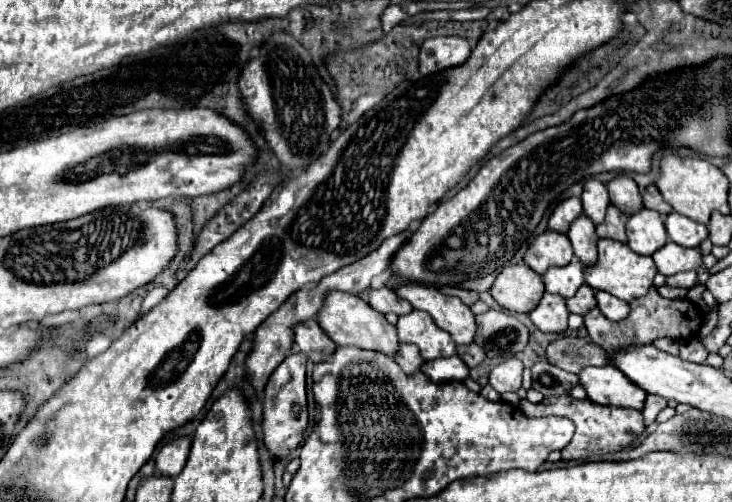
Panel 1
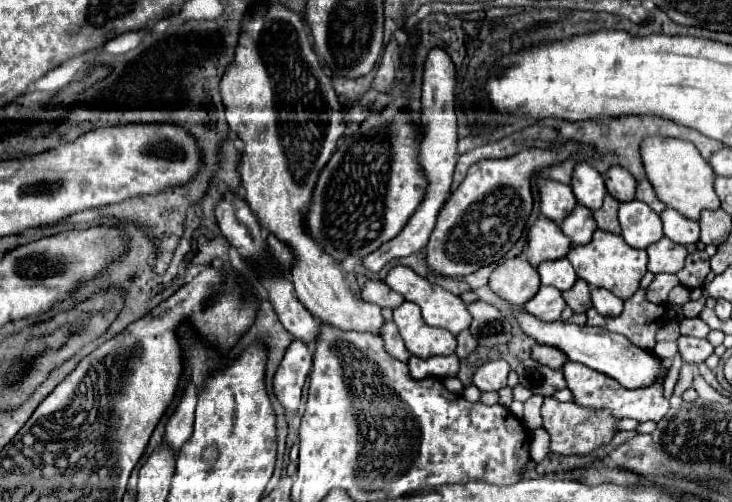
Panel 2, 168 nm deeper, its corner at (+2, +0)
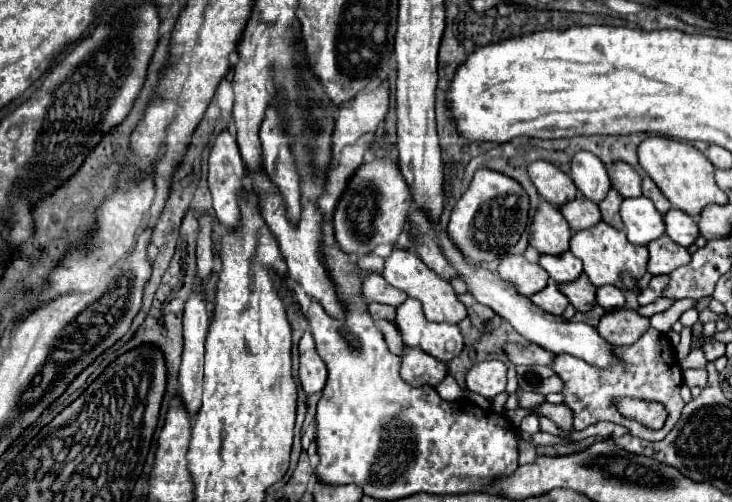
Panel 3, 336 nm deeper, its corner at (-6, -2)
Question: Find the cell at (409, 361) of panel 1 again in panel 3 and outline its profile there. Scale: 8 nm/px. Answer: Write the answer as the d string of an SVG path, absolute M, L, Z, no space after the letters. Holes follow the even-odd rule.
M379 320L379 322L377 322L377 326L381 328L381 332L383 332L383 336L385 336L385 342L387 342L389 350L391 350L393 354L401 356L401 354L403 354L405 344L403 344L403 340L401 340L399 330L395 328L395 324L393 324L393 322L389 322L389 320Z

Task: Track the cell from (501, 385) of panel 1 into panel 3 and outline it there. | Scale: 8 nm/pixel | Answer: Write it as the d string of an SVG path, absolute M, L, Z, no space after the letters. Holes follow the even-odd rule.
M489 360L475 364L467 372L467 388L475 394L481 394L485 398L493 398L501 392L505 392L507 386L507 366L501 360Z

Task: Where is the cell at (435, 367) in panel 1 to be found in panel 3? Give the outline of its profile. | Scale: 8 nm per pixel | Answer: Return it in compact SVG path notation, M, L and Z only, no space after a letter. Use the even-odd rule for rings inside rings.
M407 348L401 364L401 378L411 386L437 386L447 376L447 362L427 356L419 348Z

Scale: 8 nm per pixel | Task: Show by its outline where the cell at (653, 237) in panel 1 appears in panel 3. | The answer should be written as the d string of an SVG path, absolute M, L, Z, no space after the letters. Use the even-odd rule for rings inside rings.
M645 196L625 198L621 204L621 218L631 244L647 246L649 242L665 234L663 216L657 212L655 204Z

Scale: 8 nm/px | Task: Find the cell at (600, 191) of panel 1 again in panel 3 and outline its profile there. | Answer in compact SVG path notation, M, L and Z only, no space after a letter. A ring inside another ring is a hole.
M577 152L573 156L571 178L575 186L583 192L583 196L595 204L599 204L611 188L603 162L591 152Z

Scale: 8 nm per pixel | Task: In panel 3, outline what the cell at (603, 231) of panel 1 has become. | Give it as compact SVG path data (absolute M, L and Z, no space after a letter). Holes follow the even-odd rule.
M611 188L609 194L607 194L607 198L599 204L601 214L603 214L603 222L611 224L611 226L617 228L617 230L623 230L623 222L621 222L621 216L619 216L621 202L623 202L623 198L619 196L619 192Z

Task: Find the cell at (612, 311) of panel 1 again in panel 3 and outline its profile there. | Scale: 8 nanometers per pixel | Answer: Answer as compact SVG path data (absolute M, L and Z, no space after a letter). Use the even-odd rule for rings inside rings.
M603 286L603 288L597 288L597 304L601 308L605 308L607 312L613 312L613 310L619 310L623 308L625 304L625 296L619 288L615 286Z

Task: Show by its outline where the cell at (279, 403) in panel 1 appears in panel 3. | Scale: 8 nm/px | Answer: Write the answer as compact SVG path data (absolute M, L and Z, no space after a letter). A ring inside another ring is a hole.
M307 330L299 342L299 382L303 392L315 394L321 392L327 380L327 368L321 356L315 350L315 340L311 336L311 330Z

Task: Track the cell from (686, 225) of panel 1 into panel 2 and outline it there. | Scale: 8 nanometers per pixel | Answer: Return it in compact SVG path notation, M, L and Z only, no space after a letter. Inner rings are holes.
M665 208L661 212L661 220L663 220L663 234L669 240L673 240L675 244L687 246L687 244L695 244L699 240L699 224L695 220L685 218L677 210Z

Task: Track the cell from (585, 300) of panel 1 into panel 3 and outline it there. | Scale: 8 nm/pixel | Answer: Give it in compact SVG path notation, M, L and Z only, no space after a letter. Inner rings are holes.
M581 274L575 282L561 284L559 290L569 298L577 312L589 312L595 306L597 288L591 284L591 280L587 280L585 274Z

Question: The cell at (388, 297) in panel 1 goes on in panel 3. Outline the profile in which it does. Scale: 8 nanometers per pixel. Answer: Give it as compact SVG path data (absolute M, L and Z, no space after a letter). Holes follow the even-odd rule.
M369 274L365 280L363 280L363 296L369 300L369 302L379 302L379 304L389 304L389 306L399 306L403 304L403 300L407 300L407 294L393 288L381 274Z

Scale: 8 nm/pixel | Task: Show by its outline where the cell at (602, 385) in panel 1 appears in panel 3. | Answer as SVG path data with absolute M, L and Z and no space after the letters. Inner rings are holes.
M649 328L643 338L639 338L635 344L631 346L615 346L615 352L619 358L625 360L625 366L613 366L613 368L595 368L589 366L587 362L573 358L569 354L559 354L551 368L561 376L565 388L563 388L563 398L565 404L573 410L575 414L575 430L585 430L591 424L597 422L613 422L613 424L621 424L625 428L631 430L633 436L643 438L643 440L663 440L667 436L667 432L675 426L675 422L681 416L681 410L685 406L685 402L679 396L679 388L683 384L683 376L681 376L681 366L675 358L675 348L669 342L669 338L665 334L661 334L655 328ZM621 398L637 398L637 400L647 400L647 402L661 402L667 410L667 420L665 426L661 430L653 430L647 428L643 424L639 424L637 420L625 418L617 406L615 400Z

